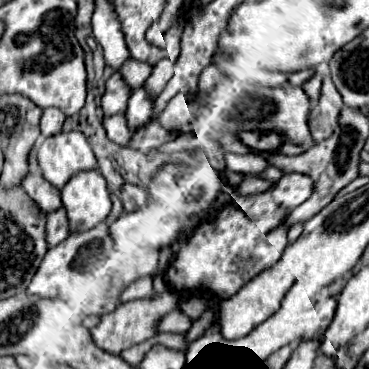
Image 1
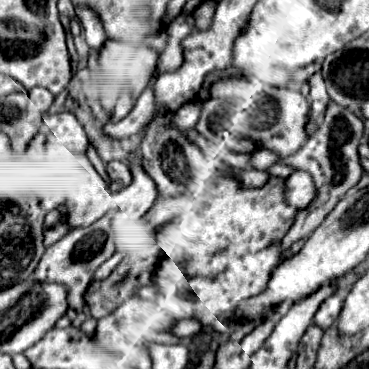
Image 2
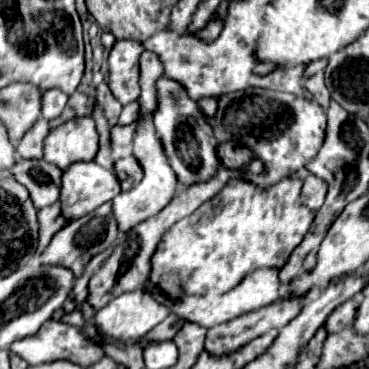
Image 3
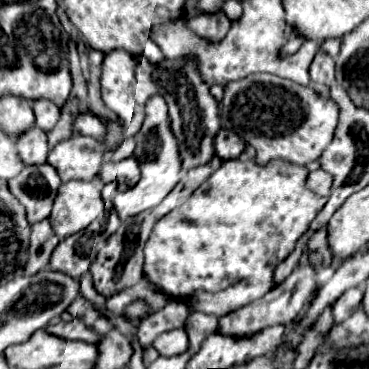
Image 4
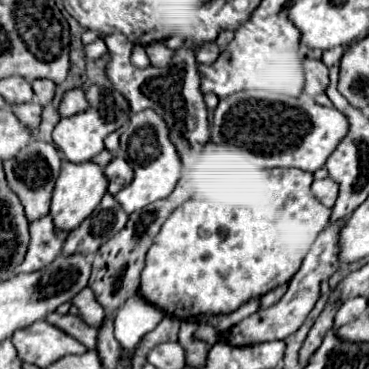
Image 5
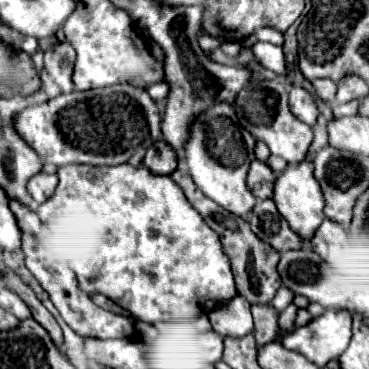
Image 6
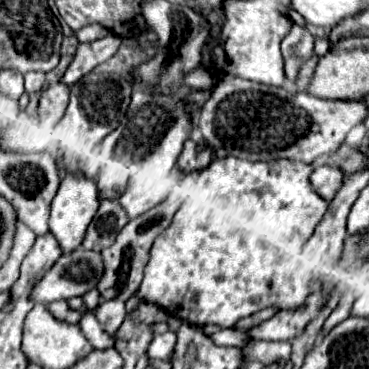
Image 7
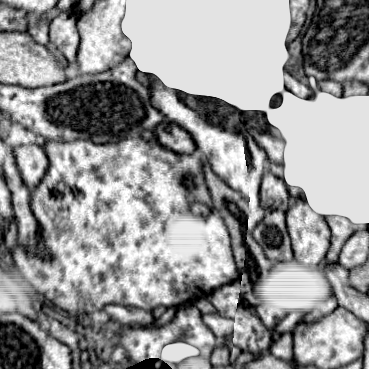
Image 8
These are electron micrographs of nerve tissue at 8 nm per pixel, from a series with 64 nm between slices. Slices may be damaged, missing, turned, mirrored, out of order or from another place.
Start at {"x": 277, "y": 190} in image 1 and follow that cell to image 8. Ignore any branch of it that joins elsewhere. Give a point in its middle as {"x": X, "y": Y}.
{"x": 31, "y": 162}

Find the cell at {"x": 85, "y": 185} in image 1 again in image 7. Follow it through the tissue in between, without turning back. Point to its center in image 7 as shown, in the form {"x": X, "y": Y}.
{"x": 75, "y": 206}

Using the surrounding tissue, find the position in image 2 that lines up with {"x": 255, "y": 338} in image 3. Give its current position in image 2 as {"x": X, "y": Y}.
{"x": 255, "y": 331}

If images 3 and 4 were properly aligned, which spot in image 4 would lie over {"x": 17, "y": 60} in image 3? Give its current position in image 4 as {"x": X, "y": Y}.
{"x": 1, "y": 73}

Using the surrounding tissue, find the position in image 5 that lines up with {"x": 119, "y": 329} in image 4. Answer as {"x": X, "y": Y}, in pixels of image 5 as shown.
{"x": 113, "y": 344}

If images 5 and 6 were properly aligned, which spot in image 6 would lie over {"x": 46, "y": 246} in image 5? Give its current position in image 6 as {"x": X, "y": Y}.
{"x": 324, "y": 240}

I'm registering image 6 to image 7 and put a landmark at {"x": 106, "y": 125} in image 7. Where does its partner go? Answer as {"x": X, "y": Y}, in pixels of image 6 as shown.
{"x": 255, "y": 128}

